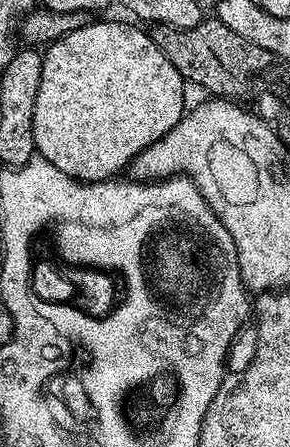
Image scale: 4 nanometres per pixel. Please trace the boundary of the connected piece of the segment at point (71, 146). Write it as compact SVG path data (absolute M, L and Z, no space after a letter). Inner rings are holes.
M95 21L70 31L43 50L42 83L38 86L38 103L34 103L37 154L75 181L106 181L123 174L120 172L125 172L143 149L162 139L186 112L182 99L185 79L157 42L151 41L139 24Z

